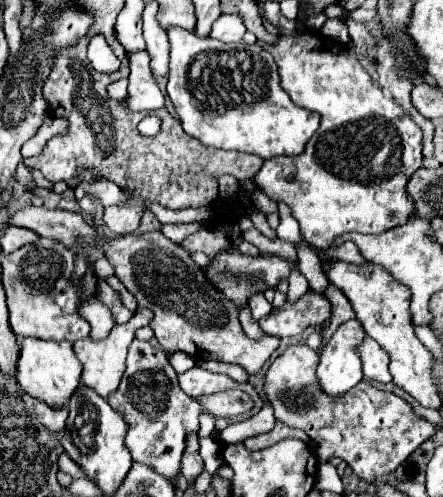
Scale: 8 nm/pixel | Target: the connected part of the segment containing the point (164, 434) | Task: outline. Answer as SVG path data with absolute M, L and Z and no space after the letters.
M135 340L131 344L123 380L119 388L109 394L107 400L117 412L125 416L125 422L129 424L125 444L131 450L133 462L145 462L165 478L179 474L179 464L185 450L185 436L189 432L197 432L201 410L209 410L215 418L219 418L249 412L253 406L253 400L239 390L189 398L177 382L177 372L169 364L167 352L141 340Z

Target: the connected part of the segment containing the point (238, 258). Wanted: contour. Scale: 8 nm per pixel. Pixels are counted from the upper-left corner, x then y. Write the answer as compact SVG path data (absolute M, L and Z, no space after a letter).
M237 248L225 250L219 256L213 258L213 266L205 272L207 280L217 286L229 300L233 300L237 306L241 306L241 302L247 302L251 294L277 286L277 282L281 278L287 278L291 268L295 268L295 262L287 262L281 260L277 256L259 256L259 258L251 258L251 256L243 256Z

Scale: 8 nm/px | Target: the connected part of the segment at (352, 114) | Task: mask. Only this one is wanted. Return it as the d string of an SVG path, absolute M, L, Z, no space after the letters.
M305 30L305 32L297 34L297 36L279 36L279 40L277 40L275 44L265 44L265 42L261 42L261 40L257 40L257 42L259 42L261 46L265 46L267 52L273 54L273 58L275 58L275 62L277 62L277 66L279 66L281 84L283 84L283 88L289 92L291 100L293 100L297 106L301 104L301 106L307 108L307 110L319 112L319 114L321 114L321 126L319 126L319 130L313 134L313 138L307 142L307 148L305 148L303 154L299 154L299 156L273 156L273 158L269 158L269 160L265 160L263 168L261 168L251 180L241 182L241 192L243 192L245 196L249 196L249 194L255 192L255 188L259 188L259 190L263 190L271 200L275 200L275 202L279 202L279 200L285 202L285 204L291 208L293 218L299 222L301 236L303 236L313 248L319 248L319 250L325 250L325 248L327 248L339 234L343 234L343 232L381 234L381 232L385 232L385 230L389 230L389 228L395 228L395 226L405 224L407 218L409 218L411 212L413 212L413 200L411 200L411 196L407 194L407 182L409 182L411 174L421 168L421 138L423 138L423 136L421 136L421 128L411 120L411 116L409 116L395 100L387 98L387 96L373 84L371 74L359 64L357 56L355 56L345 44L339 44L339 42L327 38L327 36L319 34L319 32L313 32L313 30Z

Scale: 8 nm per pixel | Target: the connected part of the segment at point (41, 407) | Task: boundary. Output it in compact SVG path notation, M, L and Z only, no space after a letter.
M37 400L35 410L37 410L37 416L39 416L41 424L43 424L43 426L47 426L49 430L57 432L57 430L63 430L63 428L65 428L67 408L49 408L49 404L45 404L45 402Z

